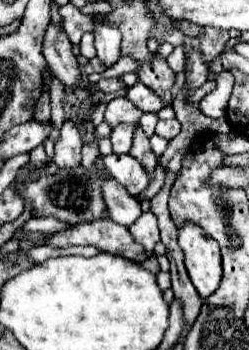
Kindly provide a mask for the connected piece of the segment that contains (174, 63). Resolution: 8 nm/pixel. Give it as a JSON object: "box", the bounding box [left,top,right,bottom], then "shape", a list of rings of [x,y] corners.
{"box":[167,46,185,72],"shape":[[[177,46],[173,48],[173,52],[167,56],[167,64],[173,72],[181,72],[183,70],[183,64],[185,64],[185,56],[183,56],[183,48]]]}

